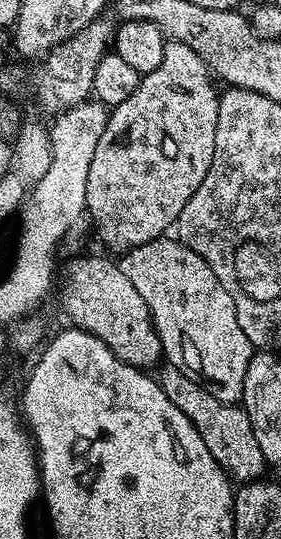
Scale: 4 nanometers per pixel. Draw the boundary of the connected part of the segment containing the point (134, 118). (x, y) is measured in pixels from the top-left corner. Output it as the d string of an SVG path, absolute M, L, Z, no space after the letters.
M170 40L165 45L163 62L159 62L159 66L155 66L155 70L144 73L131 96L125 102L113 106L108 113L106 128L99 137L94 157L91 159L91 170L87 170L85 207L88 219L93 219L93 224L97 227L98 238L107 247L114 248L117 254L130 252L135 246L143 246L147 242L166 235L176 225L177 215L183 210L183 206L187 206L187 202L191 202L195 190L199 190L203 178L207 178L207 170L211 167L215 158L215 130L219 122L219 88L216 88L216 86L218 87L215 83L215 77L203 62L203 58L199 58L199 54L195 54L195 50L191 50L191 46L183 46L183 42Z

